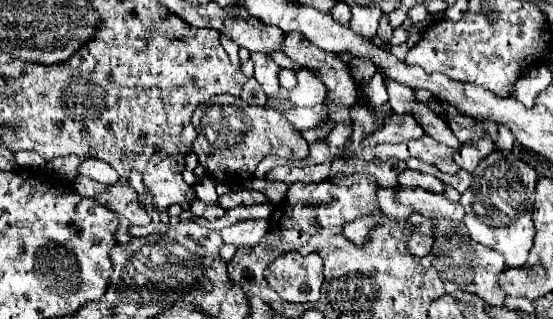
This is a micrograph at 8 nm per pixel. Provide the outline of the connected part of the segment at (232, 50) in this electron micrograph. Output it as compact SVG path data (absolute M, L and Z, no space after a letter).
M225 35L220 36L220 44L224 46L226 54L230 56L230 62L232 62L234 66L238 66L238 64L240 64L240 58L238 58L238 44L236 44L234 40L228 40L228 36Z

